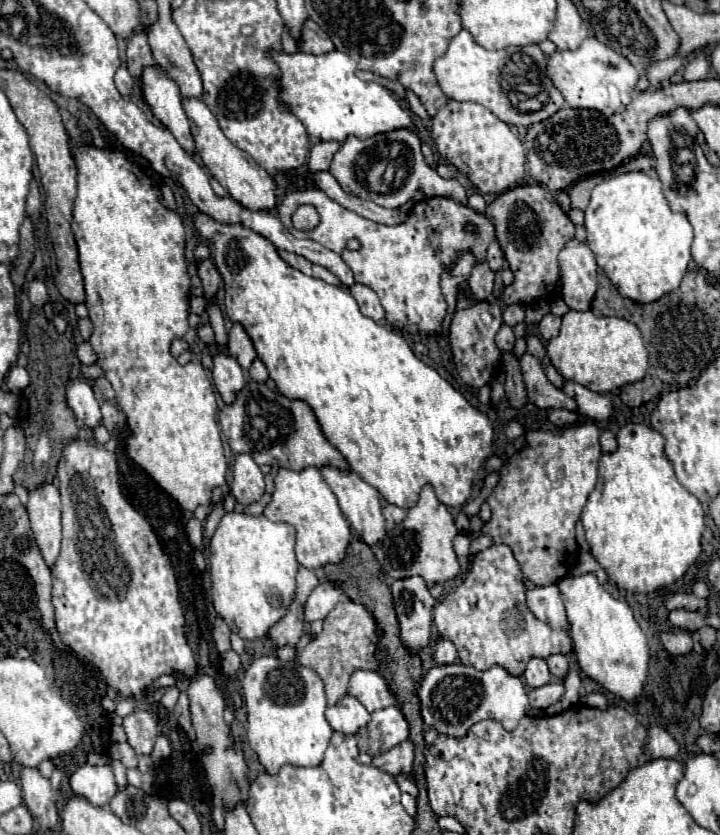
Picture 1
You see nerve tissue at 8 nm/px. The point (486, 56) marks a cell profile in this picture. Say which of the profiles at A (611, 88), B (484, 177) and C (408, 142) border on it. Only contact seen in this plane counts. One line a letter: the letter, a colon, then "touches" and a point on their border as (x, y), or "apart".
A: touches (553, 83)
B: touches (485, 108)
C: apart

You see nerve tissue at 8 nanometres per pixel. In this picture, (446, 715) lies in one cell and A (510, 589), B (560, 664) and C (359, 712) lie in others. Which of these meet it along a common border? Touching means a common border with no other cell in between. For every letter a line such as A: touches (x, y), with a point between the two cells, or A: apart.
A: touches (489, 668)
B: apart
C: apart

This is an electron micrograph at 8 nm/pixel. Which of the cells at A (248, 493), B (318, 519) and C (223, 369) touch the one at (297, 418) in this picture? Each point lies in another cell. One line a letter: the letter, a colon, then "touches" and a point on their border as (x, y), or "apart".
A: touches (250, 455)
B: touches (301, 469)
C: touches (236, 394)

